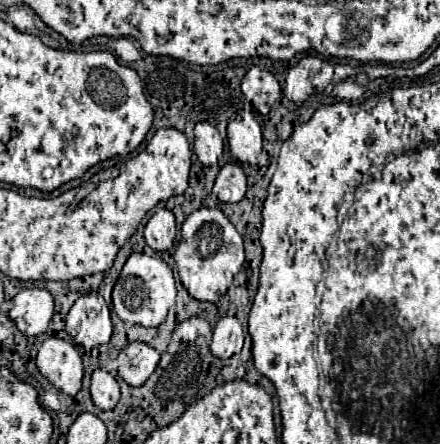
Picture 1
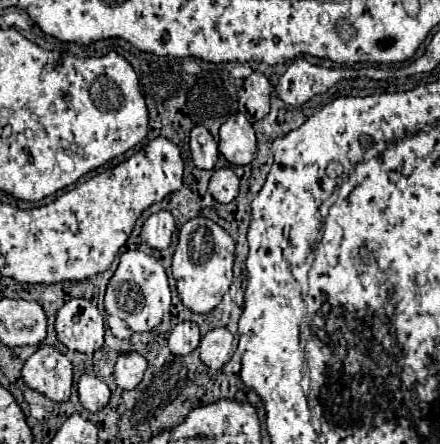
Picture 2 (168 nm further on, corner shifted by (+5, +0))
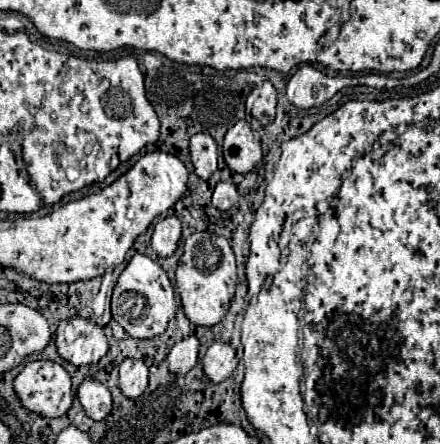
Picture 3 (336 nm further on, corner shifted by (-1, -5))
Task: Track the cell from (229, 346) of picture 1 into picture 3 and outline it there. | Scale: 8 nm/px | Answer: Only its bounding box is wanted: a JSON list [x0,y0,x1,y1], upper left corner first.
[202,341,238,383]

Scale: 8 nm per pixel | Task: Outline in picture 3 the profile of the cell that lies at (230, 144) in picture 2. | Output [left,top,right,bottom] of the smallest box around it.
[222,121,262,173]

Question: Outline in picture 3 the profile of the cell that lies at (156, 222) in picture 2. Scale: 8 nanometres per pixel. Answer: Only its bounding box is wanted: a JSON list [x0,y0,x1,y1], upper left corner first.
[150,217,182,257]

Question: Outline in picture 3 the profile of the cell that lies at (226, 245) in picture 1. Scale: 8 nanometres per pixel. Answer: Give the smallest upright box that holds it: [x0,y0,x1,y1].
[176,233,236,327]

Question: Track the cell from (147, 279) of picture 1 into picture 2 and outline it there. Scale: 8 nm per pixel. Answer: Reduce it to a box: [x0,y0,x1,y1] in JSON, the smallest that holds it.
[104,250,170,332]

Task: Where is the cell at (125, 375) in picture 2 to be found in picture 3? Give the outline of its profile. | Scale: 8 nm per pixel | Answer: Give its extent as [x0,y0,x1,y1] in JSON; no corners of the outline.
[120,359,148,399]

